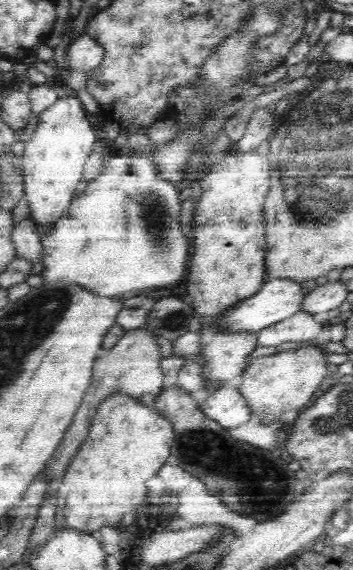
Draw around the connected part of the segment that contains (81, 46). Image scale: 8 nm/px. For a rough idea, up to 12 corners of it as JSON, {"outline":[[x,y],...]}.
{"outline":[[87,33],[73,39],[66,68],[89,72],[102,64],[105,49]]}

